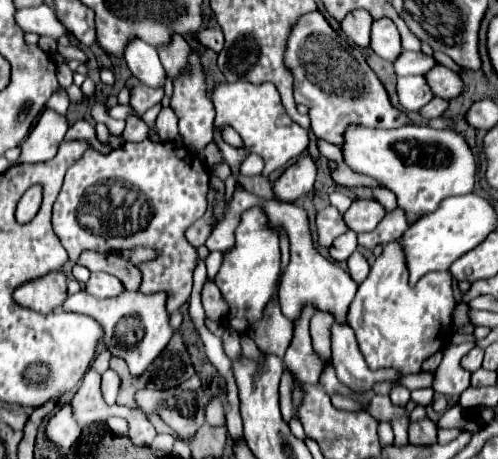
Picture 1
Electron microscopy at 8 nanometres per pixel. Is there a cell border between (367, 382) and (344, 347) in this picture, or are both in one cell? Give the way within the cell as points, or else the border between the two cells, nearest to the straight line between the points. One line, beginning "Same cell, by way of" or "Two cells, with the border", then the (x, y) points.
Same cell, by way of (355, 366)

